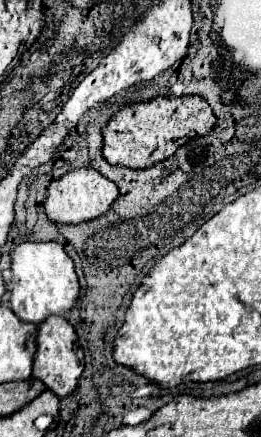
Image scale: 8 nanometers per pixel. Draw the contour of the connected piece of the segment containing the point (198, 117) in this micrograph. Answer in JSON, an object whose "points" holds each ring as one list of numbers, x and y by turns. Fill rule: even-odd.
{"points":[[181,96,181,98,155,98,151,102,139,102,133,106,123,108,121,112,117,112,111,122,107,124,107,128,103,130,103,156,107,158,109,164,121,164,127,168,151,168,151,164,159,164,163,160,167,160,167,156,173,156,181,144,187,144,187,140,191,140,193,136,207,136,211,134,213,126,215,126,217,118,211,110,211,106,201,98,201,96]]}

